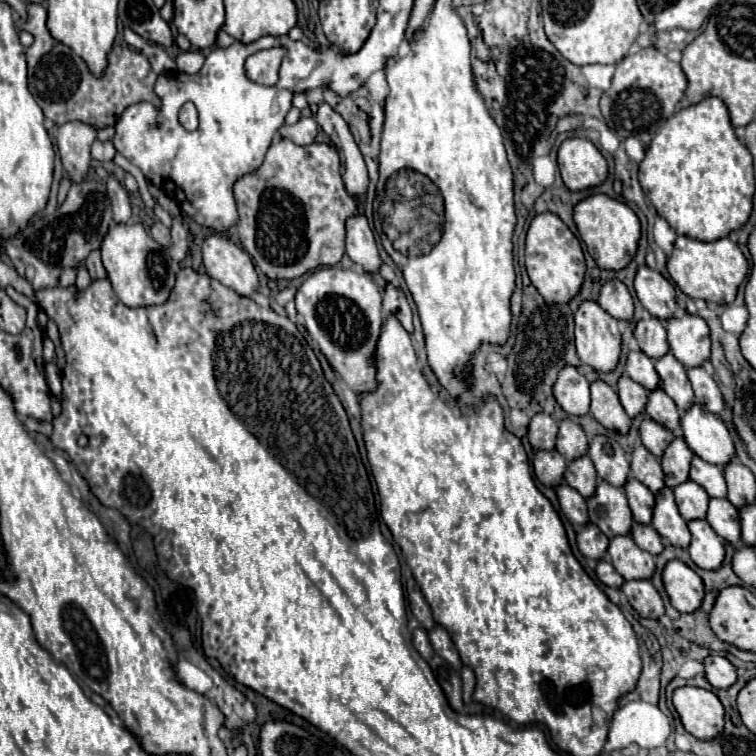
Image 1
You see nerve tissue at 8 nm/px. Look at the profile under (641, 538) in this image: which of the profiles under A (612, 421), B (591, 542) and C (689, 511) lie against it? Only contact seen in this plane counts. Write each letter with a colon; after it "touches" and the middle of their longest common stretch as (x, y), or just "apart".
A: apart
B: apart
C: apart

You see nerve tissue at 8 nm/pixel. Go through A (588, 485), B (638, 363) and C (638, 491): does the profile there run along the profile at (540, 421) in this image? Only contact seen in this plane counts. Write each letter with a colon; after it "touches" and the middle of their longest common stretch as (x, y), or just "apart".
A: apart
B: apart
C: apart

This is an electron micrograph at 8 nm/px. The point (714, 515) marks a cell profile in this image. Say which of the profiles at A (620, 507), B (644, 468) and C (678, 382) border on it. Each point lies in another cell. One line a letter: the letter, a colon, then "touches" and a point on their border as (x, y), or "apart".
A: apart
B: apart
C: apart

